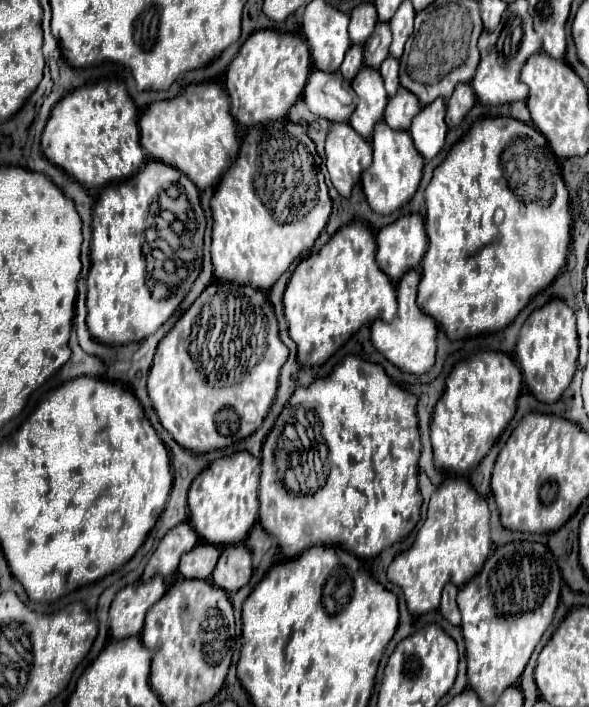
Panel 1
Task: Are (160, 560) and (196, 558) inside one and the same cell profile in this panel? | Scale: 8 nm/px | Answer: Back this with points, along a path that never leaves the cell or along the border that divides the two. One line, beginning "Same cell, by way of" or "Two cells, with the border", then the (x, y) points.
Two cells, with the border (178, 574), (177, 569), (182, 554), (185, 554), (186, 552), (192, 550), (194, 546), (197, 546), (199, 544), (200, 540)

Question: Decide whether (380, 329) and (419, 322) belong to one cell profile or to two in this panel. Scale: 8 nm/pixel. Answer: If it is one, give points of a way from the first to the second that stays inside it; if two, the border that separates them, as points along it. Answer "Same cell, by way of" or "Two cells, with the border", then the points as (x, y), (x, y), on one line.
Same cell, by way of (402, 339)

